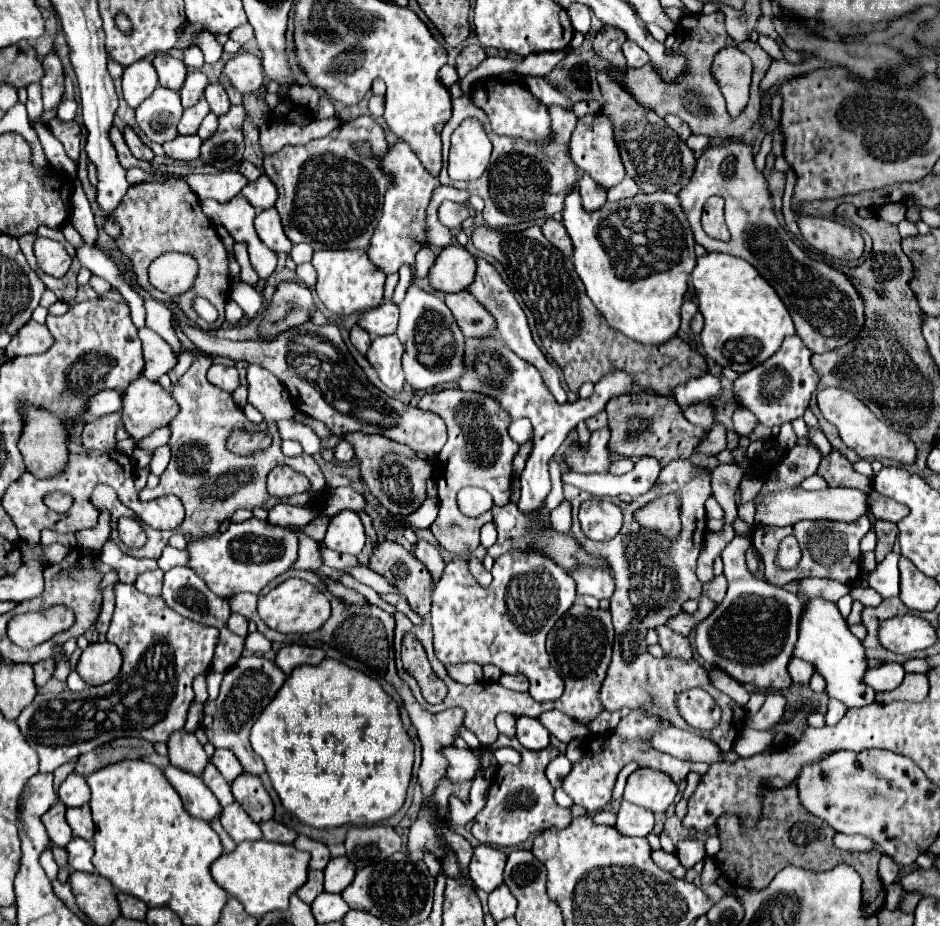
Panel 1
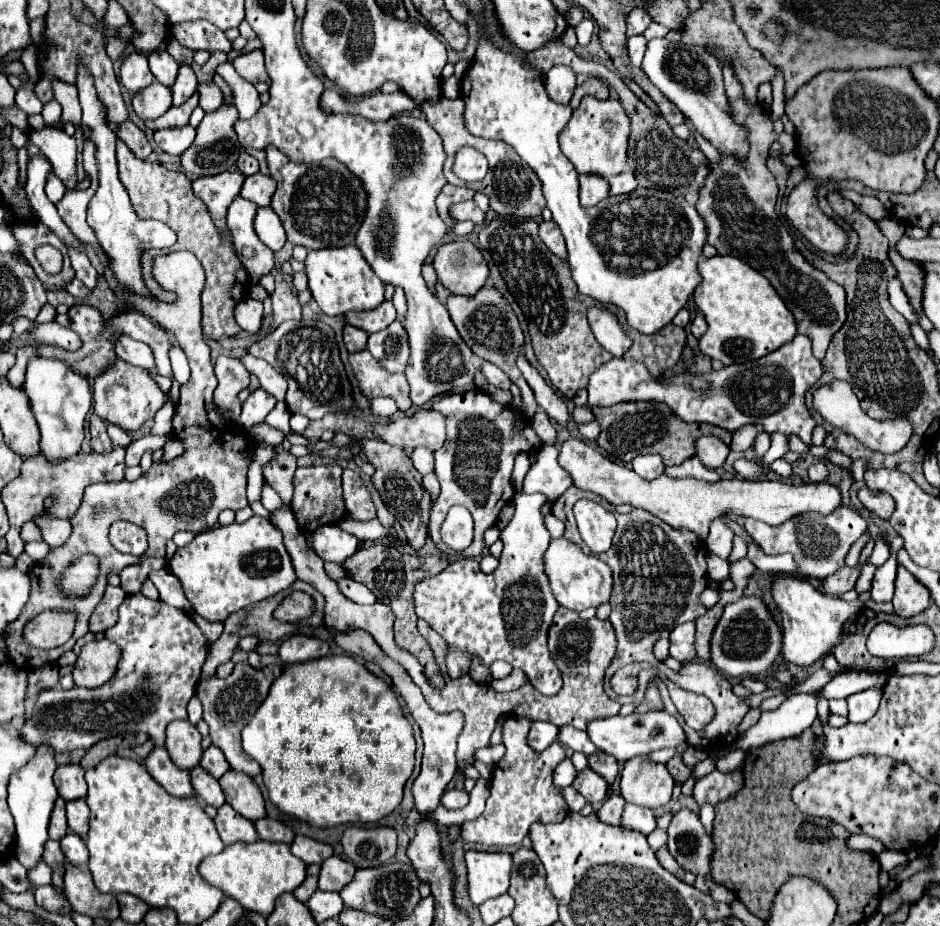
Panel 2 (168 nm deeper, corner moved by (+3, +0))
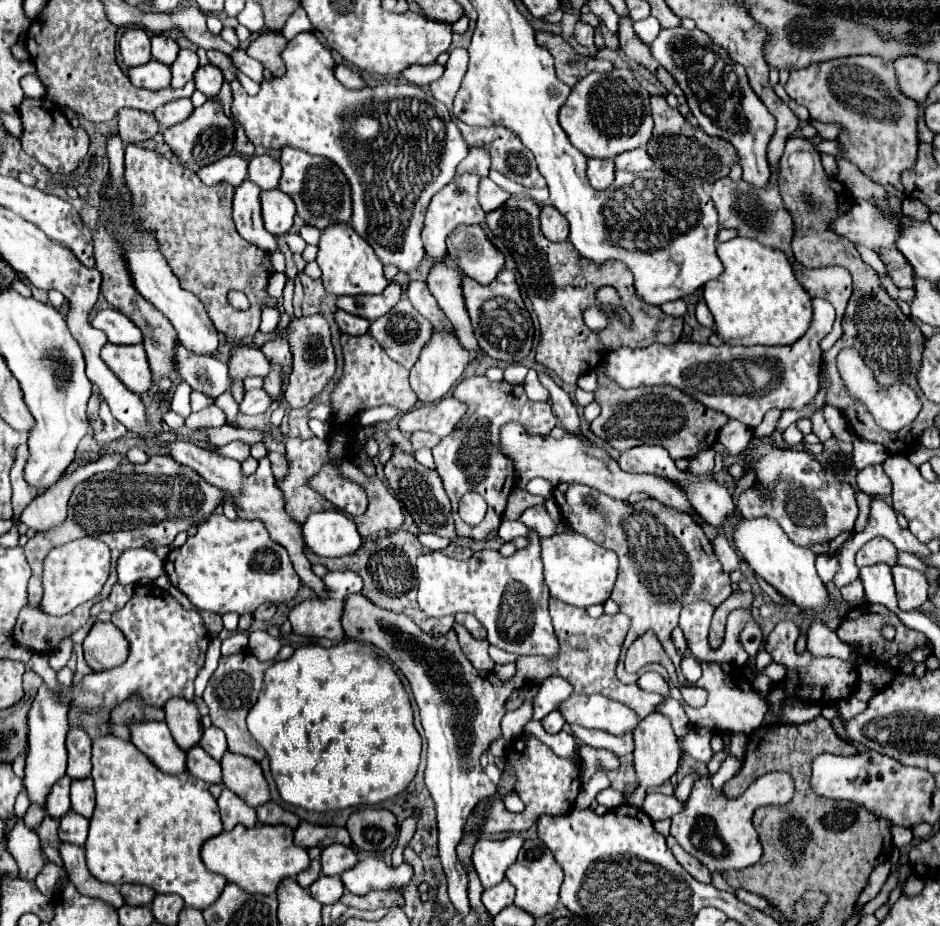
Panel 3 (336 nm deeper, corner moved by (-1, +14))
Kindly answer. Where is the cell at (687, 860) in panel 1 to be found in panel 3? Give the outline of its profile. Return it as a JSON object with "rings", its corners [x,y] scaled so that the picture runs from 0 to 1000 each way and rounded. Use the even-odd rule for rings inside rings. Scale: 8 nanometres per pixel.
{"rings":[[[819,834],[809,838],[785,862],[772,862],[770,855],[757,851],[755,840],[745,840],[736,849],[736,857],[730,866],[730,875],[715,883],[713,901],[721,911],[743,927],[755,942],[789,940],[804,933],[811,924],[811,914],[804,896],[800,896],[800,879],[809,870],[838,868],[845,857],[845,844],[838,834]]]}

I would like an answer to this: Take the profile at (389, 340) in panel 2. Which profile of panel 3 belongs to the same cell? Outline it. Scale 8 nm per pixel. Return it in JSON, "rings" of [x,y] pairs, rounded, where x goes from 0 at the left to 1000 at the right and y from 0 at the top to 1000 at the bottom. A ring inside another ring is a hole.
{"rings":[[[432,317],[413,339],[398,346],[391,359],[417,389],[434,395],[445,391],[447,378],[460,365],[457,348],[436,328]]]}

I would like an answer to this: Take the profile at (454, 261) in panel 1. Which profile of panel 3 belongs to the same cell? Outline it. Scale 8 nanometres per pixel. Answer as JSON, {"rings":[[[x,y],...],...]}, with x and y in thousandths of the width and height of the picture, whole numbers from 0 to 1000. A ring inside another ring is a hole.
{"rings":[[[487,244],[477,255],[477,276],[496,298],[511,307],[523,305],[536,287],[536,274],[511,244]]]}

